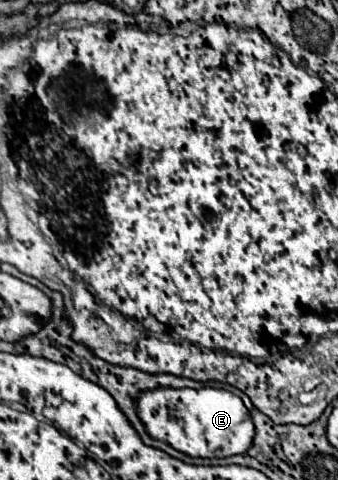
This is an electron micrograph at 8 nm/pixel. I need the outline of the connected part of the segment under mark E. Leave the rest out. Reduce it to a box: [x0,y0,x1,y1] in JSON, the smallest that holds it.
[137,388,253,458]

